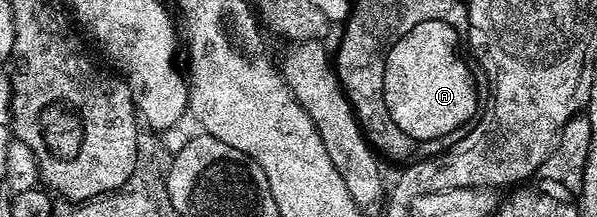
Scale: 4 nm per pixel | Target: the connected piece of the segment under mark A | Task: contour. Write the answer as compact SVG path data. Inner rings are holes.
M428 20L419 22L419 26L407 30L407 34L403 34L403 38L399 38L399 42L395 42L387 54L385 73L383 74L383 94L387 102L387 110L391 110L391 118L395 118L395 126L399 126L399 130L403 130L403 134L407 134L411 139L414 136L436 136L438 139L444 132L449 132L449 128L453 128L453 124L462 125L461 120L465 120L465 116L469 116L469 112L477 116L473 110L473 88L469 88L469 75L467 74L470 65L457 53L457 40L459 40L459 33L451 26L447 26L447 22Z

